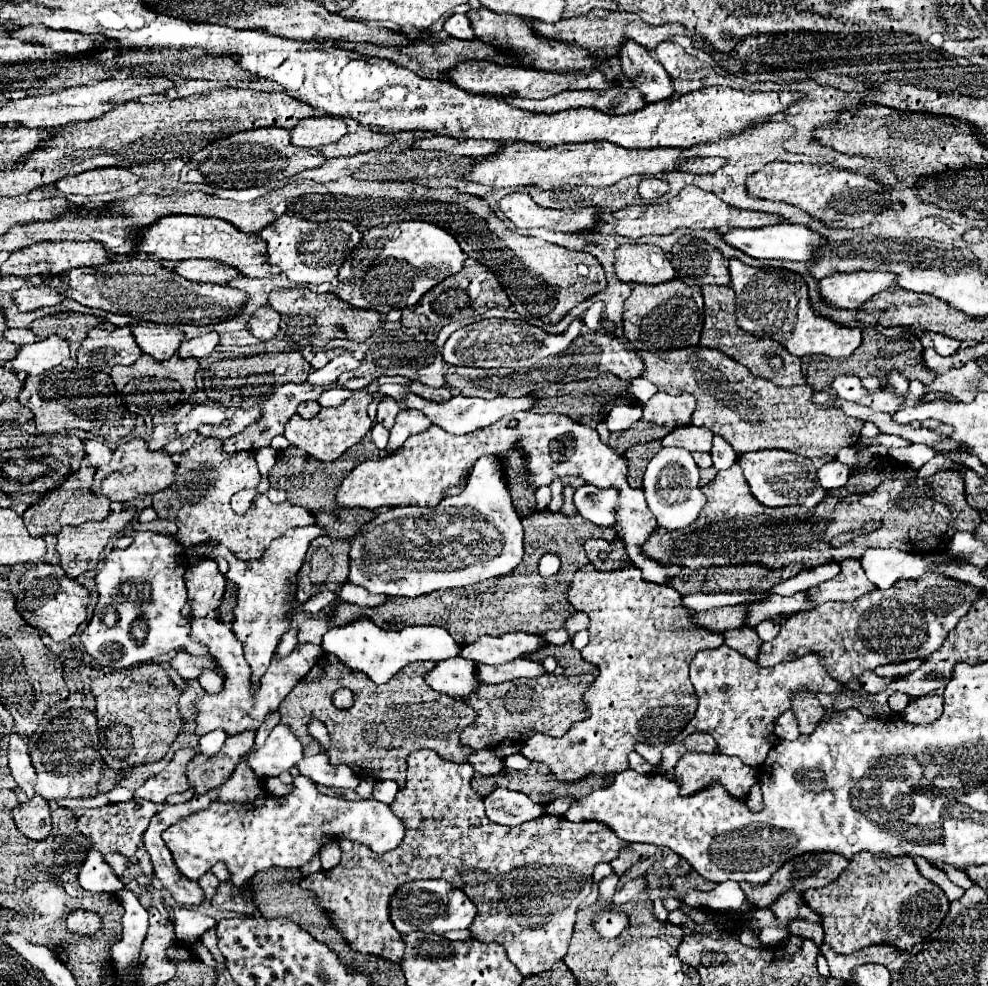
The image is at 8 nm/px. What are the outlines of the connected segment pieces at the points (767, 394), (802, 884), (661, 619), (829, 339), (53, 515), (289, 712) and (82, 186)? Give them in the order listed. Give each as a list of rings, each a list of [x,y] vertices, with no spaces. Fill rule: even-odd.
[[[680,348],[670,352],[638,352],[646,370],[642,378],[654,382],[666,394],[694,394],[696,409],[691,424],[708,428],[714,436],[726,438],[736,454],[780,448],[810,458],[816,468],[832,462],[840,448],[856,446],[862,420],[844,416],[836,408],[812,404],[814,390],[804,386],[780,388],[770,380],[754,376],[746,366],[712,348]]]
[[[810,852],[810,854],[802,854],[802,856],[796,856],[792,860],[788,860],[772,878],[768,884],[764,886],[752,886],[752,884],[746,884],[742,882],[742,890],[748,898],[750,904],[758,906],[758,908],[764,908],[764,906],[770,906],[780,894],[788,892],[788,890],[796,890],[796,892],[806,892],[810,888],[822,888],[830,882],[834,882],[842,870],[848,866],[848,860],[840,854],[834,854],[834,852]]]
[[[628,562],[612,572],[600,572],[592,564],[582,566],[574,574],[566,598],[590,618],[590,642],[582,650],[582,658],[600,670],[584,694],[590,718],[572,724],[564,738],[534,734],[520,752],[528,760],[546,764],[558,782],[574,784],[590,774],[626,770],[628,754],[638,742],[656,746],[676,738],[698,706],[688,678],[690,660],[702,648],[722,646],[724,638],[694,624],[674,588],[644,582],[640,570]]]
[[[730,260],[730,276],[732,288],[736,292],[736,316],[738,326],[754,336],[770,338],[782,344],[794,356],[806,354],[822,354],[830,358],[846,358],[850,356],[862,342],[860,330],[848,330],[824,316],[818,316],[808,302],[808,288],[804,280],[788,270],[780,268],[752,268],[742,264],[740,260]]]
[[[82,466],[78,472],[68,476],[56,490],[48,492],[40,502],[30,506],[22,520],[26,522],[26,528],[30,536],[46,536],[46,534],[58,534],[62,526],[80,526],[90,520],[102,520],[110,514],[110,500],[106,496],[94,496],[90,490],[90,482],[94,476],[94,468]]]
[[[324,654],[314,664],[314,668],[302,678],[302,682],[298,682],[294,686],[294,690],[282,700],[278,710],[282,714],[282,722],[288,724],[290,730],[302,742],[304,756],[314,756],[314,754],[324,752],[330,758],[330,764],[334,764],[334,766],[346,764],[358,774],[358,778],[366,778],[370,774],[378,780],[394,780],[402,788],[406,784],[406,758],[410,752],[420,750],[420,748],[430,748],[438,756],[442,756],[450,762],[464,762],[464,758],[470,754],[470,748],[462,746],[458,738],[460,738],[462,730],[466,726],[470,726],[470,722],[474,722],[474,710],[468,704],[464,704],[462,700],[452,700],[448,694],[432,690],[424,682],[424,674],[432,668],[434,668],[434,662],[414,662],[410,666],[404,666],[390,682],[378,686],[370,678],[366,678],[366,674],[352,672],[344,664],[340,664],[332,654]],[[336,688],[352,690],[354,704],[350,708],[338,710],[332,704],[332,694],[336,692]],[[314,718],[320,720],[328,728],[328,734],[330,734],[330,746],[328,748],[320,748],[320,744],[308,734],[308,722]],[[372,726],[376,728],[376,742],[374,744],[372,744],[370,732],[368,732]]]
[[[98,168],[98,170],[66,176],[58,180],[54,186],[66,196],[68,194],[90,196],[90,194],[102,194],[102,192],[116,192],[134,182],[138,182],[138,178],[128,168]]]

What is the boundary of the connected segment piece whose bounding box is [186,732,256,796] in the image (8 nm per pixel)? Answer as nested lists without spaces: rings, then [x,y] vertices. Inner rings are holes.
[[[240,732],[236,736],[228,736],[220,752],[214,756],[196,752],[186,770],[188,786],[194,790],[194,794],[202,796],[214,788],[220,788],[232,776],[238,760],[252,750],[254,736],[256,732]]]

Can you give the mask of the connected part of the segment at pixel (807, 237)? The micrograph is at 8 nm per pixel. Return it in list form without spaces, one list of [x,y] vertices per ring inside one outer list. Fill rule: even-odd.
[[[774,224],[774,226],[750,228],[750,230],[738,228],[738,230],[728,230],[722,238],[732,248],[738,248],[752,258],[762,258],[762,260],[804,260],[806,262],[814,256],[816,248],[826,244],[822,236],[808,230],[806,226],[796,226],[796,224]]]

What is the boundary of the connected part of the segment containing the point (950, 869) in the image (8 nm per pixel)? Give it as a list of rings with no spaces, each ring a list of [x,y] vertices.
[[[942,866],[942,870],[946,872],[946,876],[948,876],[956,886],[962,886],[962,888],[970,888],[970,886],[972,886],[972,882],[968,880],[966,872],[954,870],[954,866]]]

